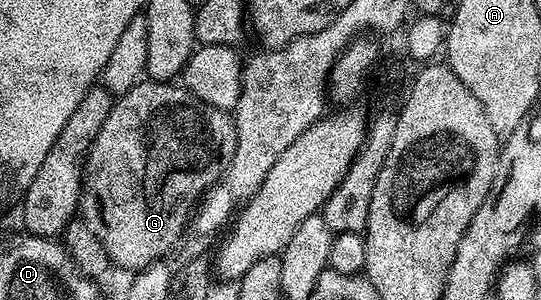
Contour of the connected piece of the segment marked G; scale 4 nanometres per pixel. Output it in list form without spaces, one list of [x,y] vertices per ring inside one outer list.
[[[142,81],[136,83],[126,95],[120,96],[114,102],[107,121],[103,121],[103,129],[99,129],[99,137],[95,137],[83,164],[83,198],[79,208],[80,218],[84,219],[91,229],[91,233],[95,233],[95,237],[99,237],[99,241],[103,241],[103,249],[107,249],[110,264],[117,266],[118,263],[123,270],[136,273],[157,260],[164,260],[167,256],[165,254],[180,241],[185,226],[187,228],[190,226],[191,216],[201,202],[202,196],[224,176],[235,155],[235,147],[236,125],[234,116],[230,112],[220,111],[203,101],[199,101],[199,97],[195,97],[190,91],[185,90],[184,86],[174,85],[169,81]]]

